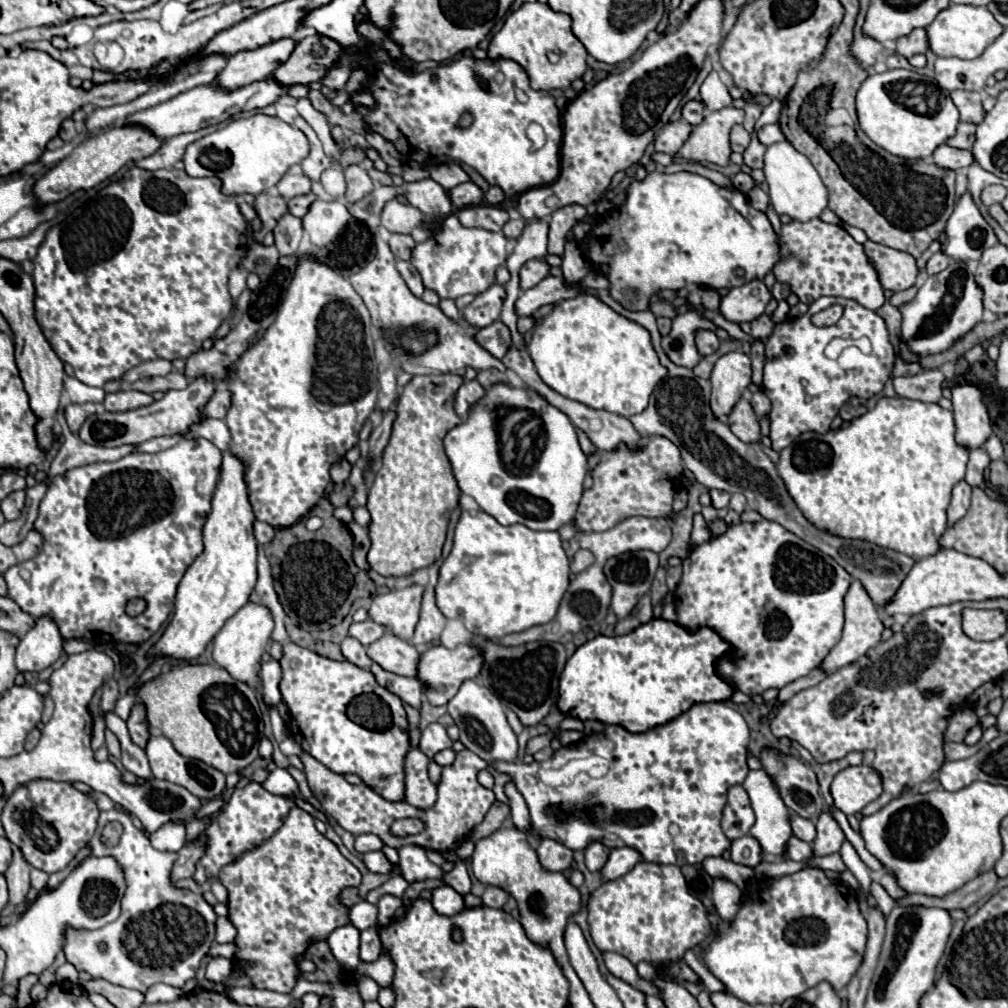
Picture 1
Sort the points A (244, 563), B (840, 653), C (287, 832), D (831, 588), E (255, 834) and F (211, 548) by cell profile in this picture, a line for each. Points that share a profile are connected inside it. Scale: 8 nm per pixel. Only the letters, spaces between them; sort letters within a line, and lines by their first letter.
A F
B
C
D
E

